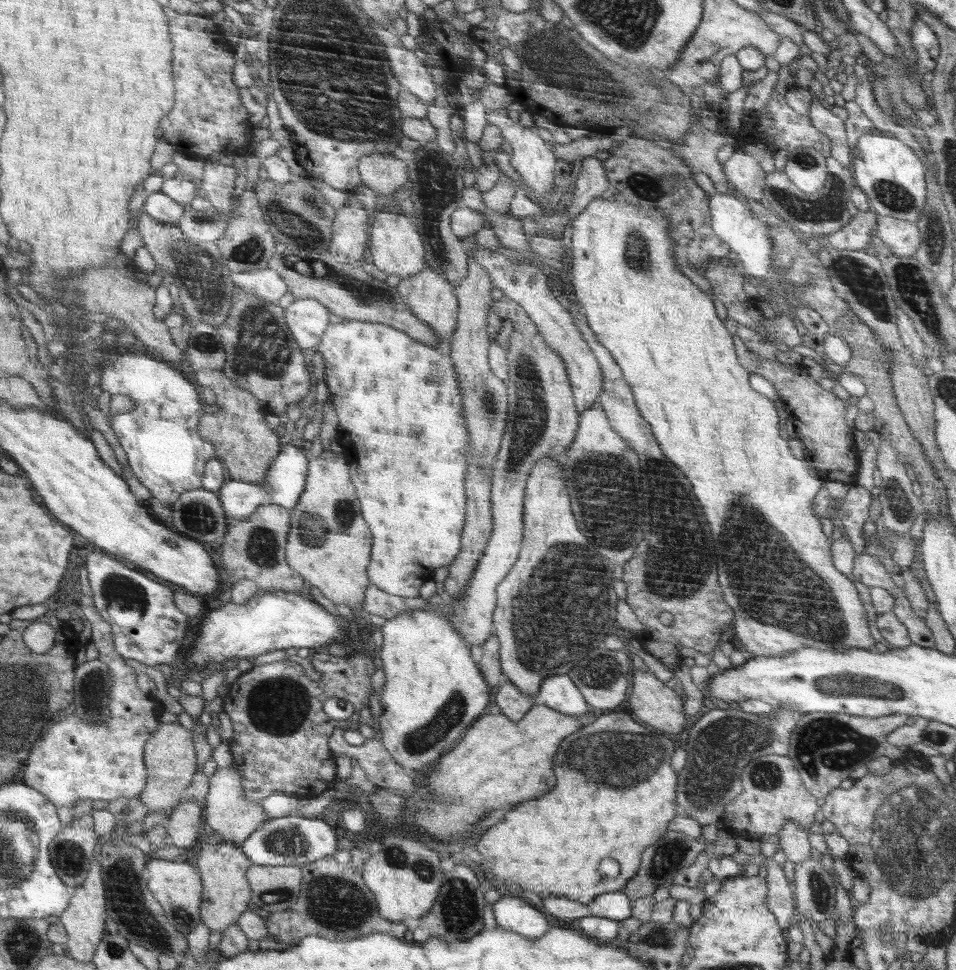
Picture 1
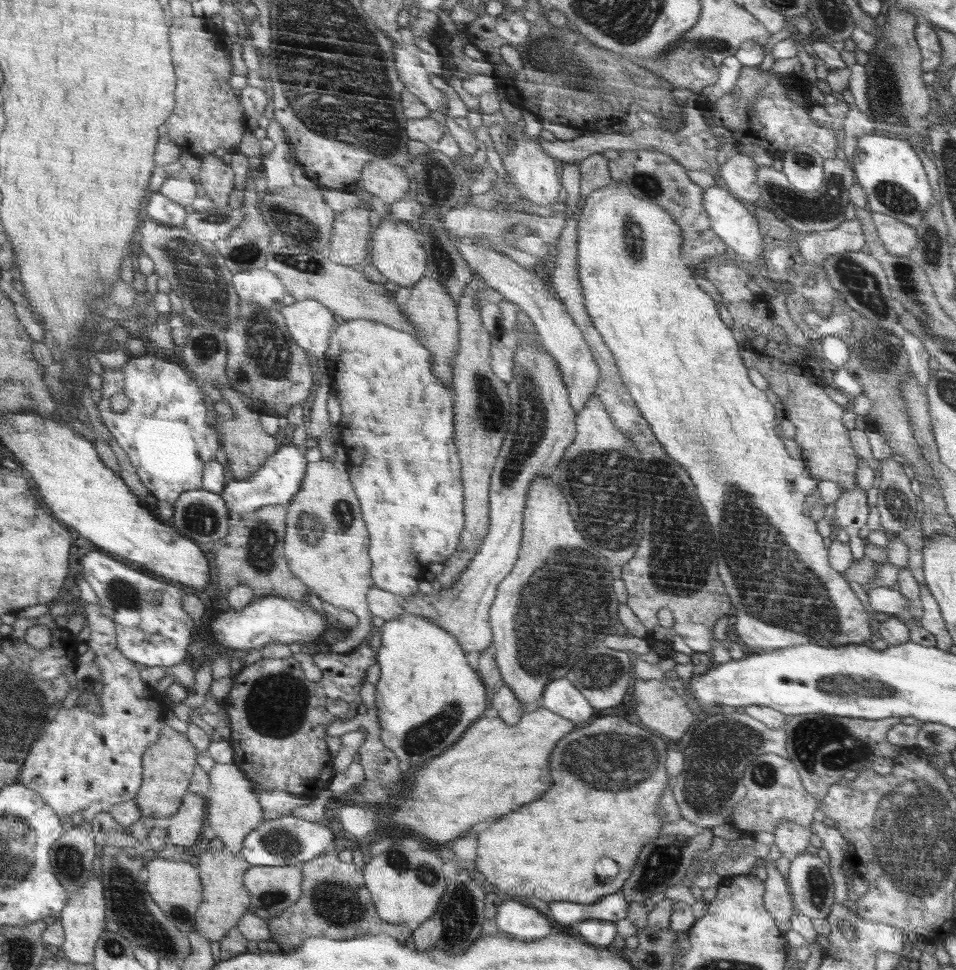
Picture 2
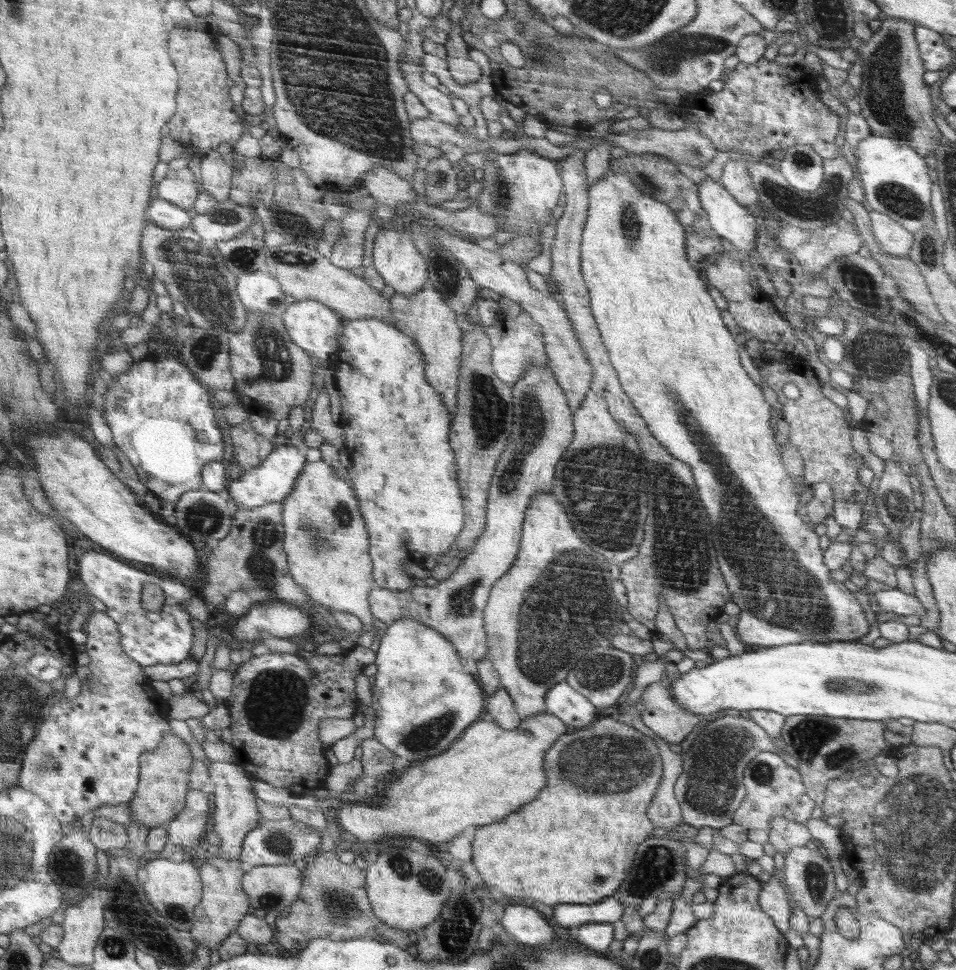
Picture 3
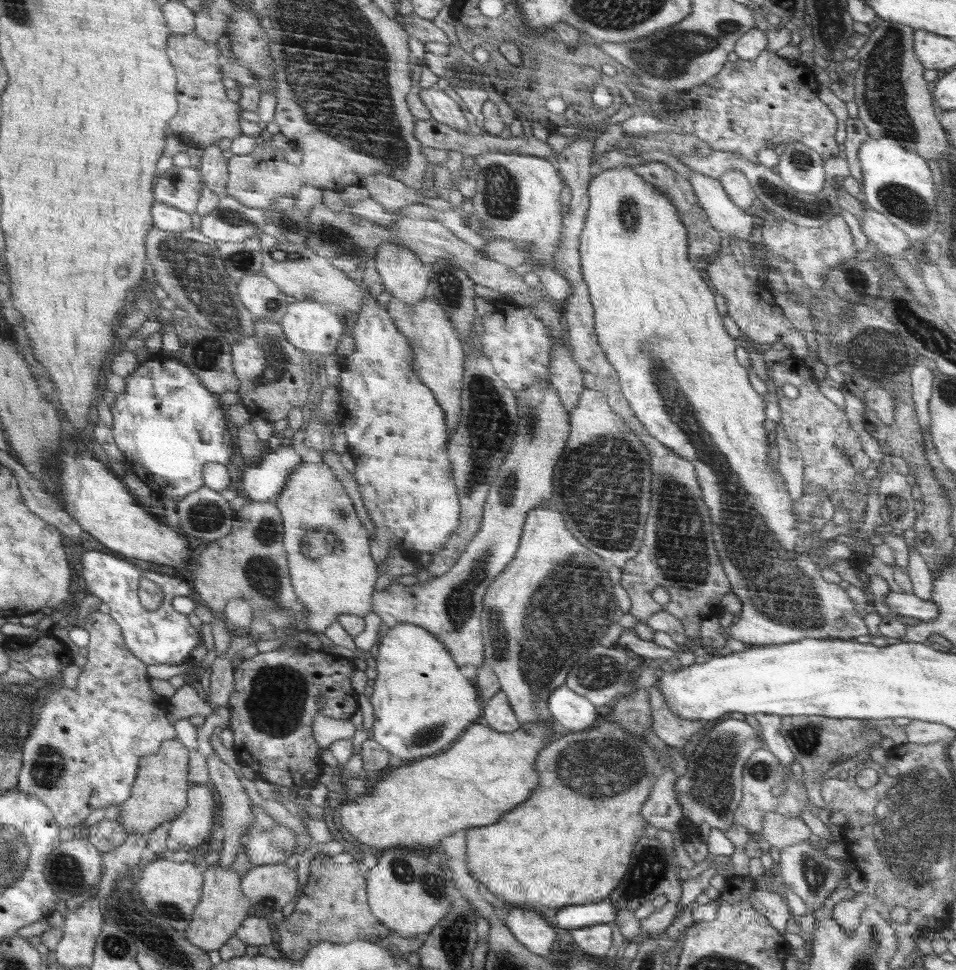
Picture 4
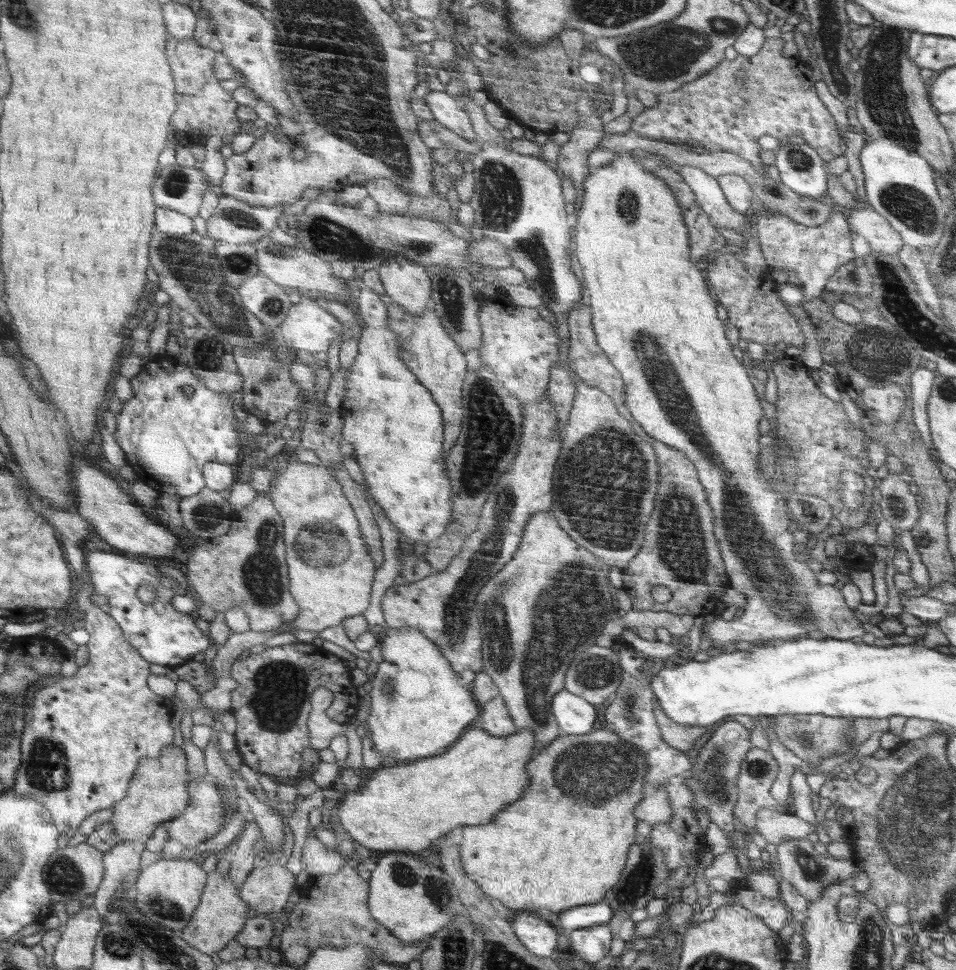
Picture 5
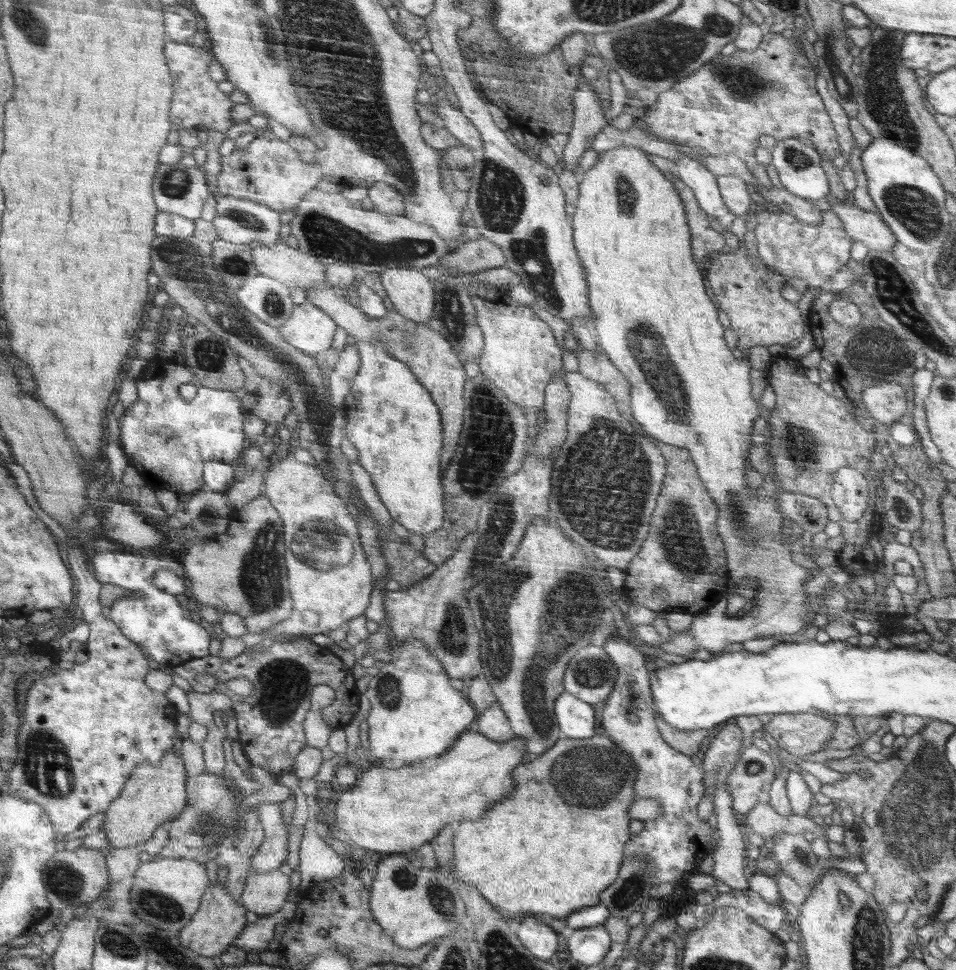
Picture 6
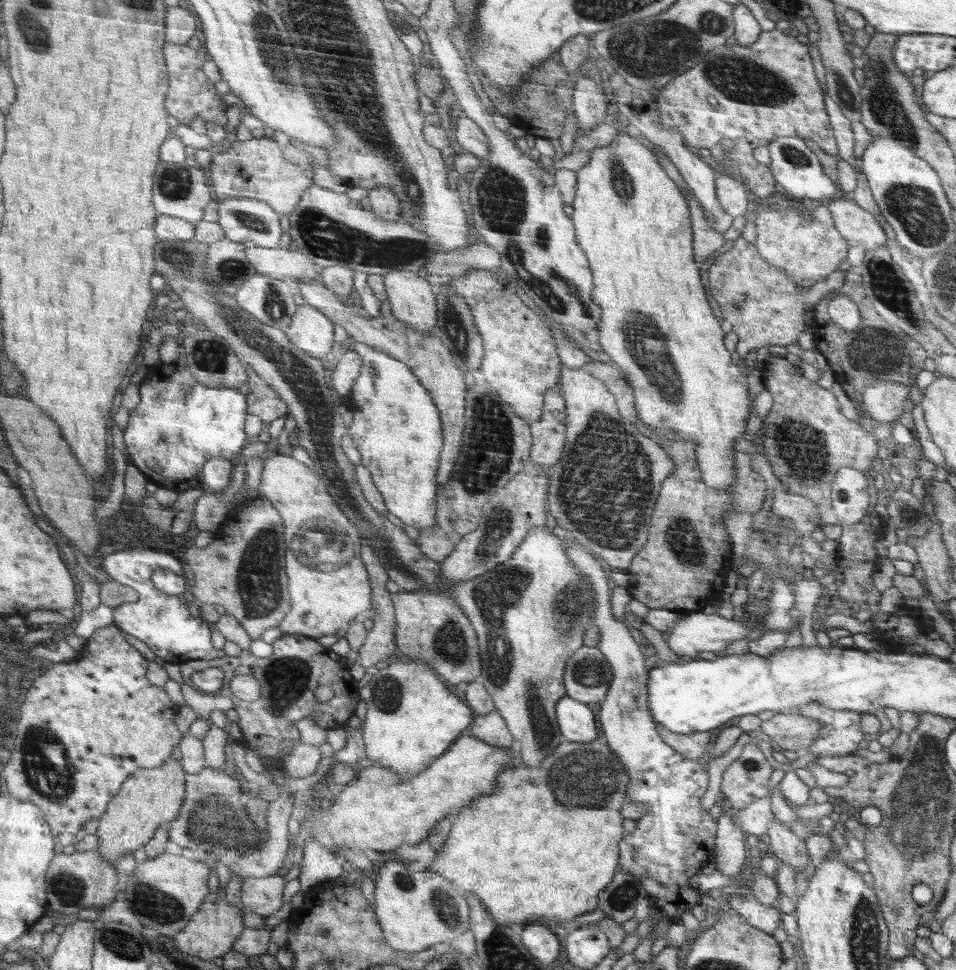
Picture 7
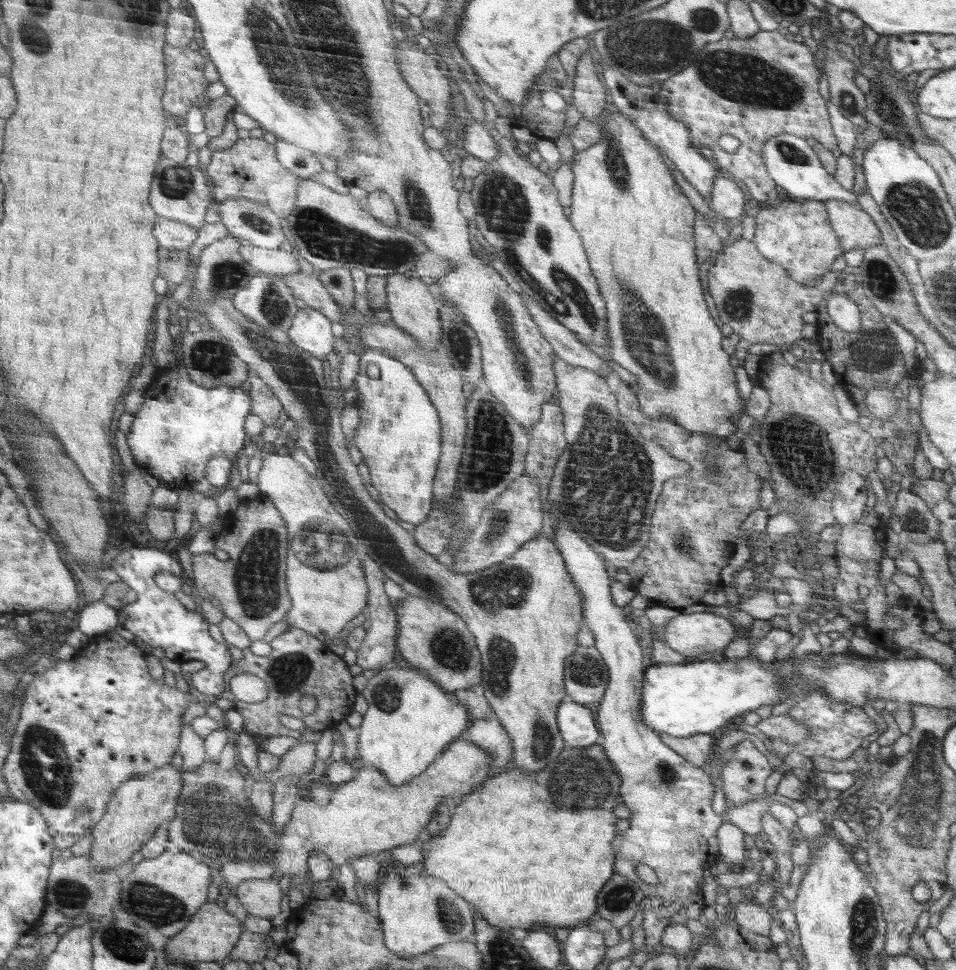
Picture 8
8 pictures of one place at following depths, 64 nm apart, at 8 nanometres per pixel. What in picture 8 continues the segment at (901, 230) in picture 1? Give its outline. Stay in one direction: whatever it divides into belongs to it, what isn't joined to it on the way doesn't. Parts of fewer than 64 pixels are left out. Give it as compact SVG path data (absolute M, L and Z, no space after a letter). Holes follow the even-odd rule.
M836 199L823 202L845 251L856 247L867 249L881 242L881 232L876 223L858 205Z

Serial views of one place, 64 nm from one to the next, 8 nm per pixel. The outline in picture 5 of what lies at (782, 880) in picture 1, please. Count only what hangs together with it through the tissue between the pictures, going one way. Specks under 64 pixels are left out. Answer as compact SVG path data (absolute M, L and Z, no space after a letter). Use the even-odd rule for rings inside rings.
M752 888L726 893L715 891L709 899L715 909L723 904L740 903L757 914L772 930L782 930L791 920L790 910L779 897L768 898Z

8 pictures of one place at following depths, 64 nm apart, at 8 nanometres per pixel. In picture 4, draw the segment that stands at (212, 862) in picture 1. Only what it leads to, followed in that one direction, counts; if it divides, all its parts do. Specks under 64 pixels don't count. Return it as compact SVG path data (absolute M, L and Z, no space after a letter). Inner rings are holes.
M219 862L205 872L205 896L195 912L195 921L186 932L192 944L206 951L221 951L239 933L240 925L247 920L251 902L242 891L240 874L234 867L224 868Z

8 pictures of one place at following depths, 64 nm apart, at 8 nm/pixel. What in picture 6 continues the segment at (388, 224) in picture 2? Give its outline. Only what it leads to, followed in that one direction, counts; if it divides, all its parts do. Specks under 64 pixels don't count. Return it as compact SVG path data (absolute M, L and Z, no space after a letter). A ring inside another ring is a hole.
M394 265L380 275L387 297L401 316L416 324L426 324L434 318L434 292L420 269Z

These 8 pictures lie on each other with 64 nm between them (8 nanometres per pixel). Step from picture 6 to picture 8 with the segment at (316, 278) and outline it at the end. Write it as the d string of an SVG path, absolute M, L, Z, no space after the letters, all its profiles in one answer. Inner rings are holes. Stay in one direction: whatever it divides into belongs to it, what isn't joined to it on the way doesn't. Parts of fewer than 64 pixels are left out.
M243 243L240 247L240 254L253 269L264 272L264 274L272 274L282 278L283 274L300 272L300 265L294 257L294 251L289 253L282 251L281 248L263 249Z

